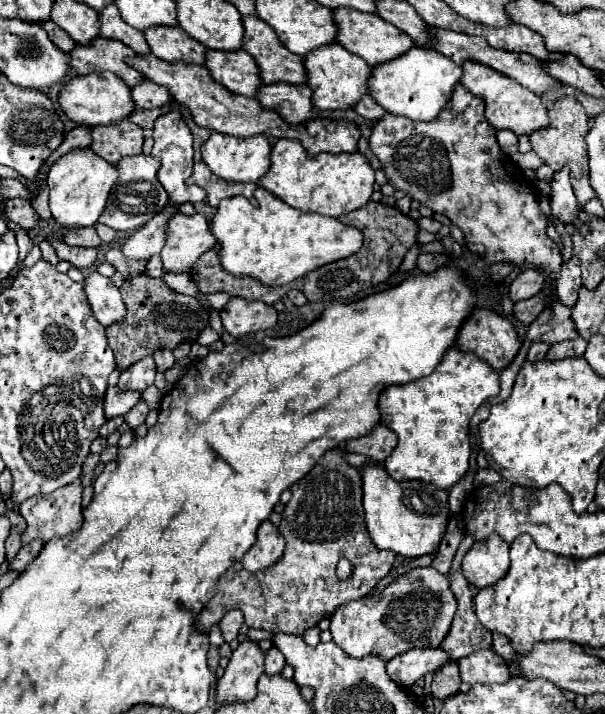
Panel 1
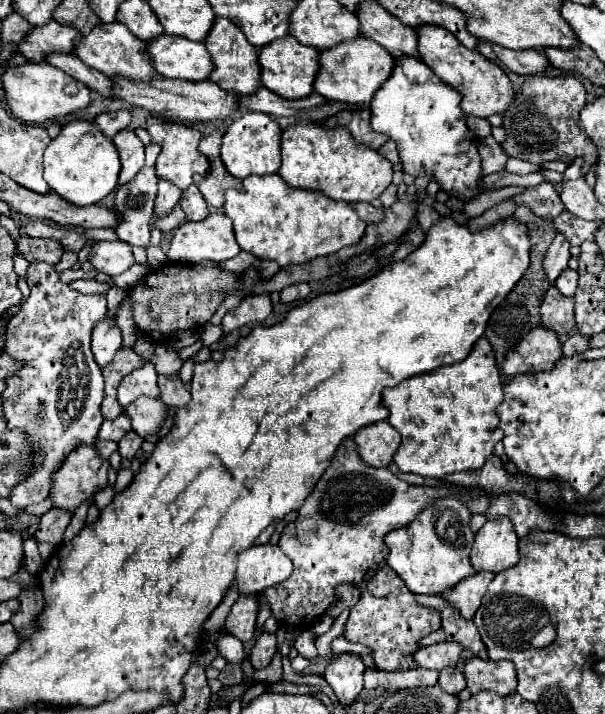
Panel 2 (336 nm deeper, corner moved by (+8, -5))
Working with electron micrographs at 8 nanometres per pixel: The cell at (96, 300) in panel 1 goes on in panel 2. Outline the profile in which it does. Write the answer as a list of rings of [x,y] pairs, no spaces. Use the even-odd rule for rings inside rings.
[[[110,317],[100,319],[92,331],[92,353],[96,363],[102,367],[108,361],[112,361],[120,345],[122,345],[122,333],[116,321]]]

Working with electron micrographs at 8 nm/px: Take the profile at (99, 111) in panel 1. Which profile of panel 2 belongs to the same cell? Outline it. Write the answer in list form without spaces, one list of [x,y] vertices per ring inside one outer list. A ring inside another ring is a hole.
[[[28,63],[24,67],[14,67],[2,75],[2,81],[4,81],[4,91],[6,91],[6,99],[8,99],[12,115],[30,125],[32,123],[38,125],[44,121],[52,121],[52,119],[70,115],[74,111],[88,107],[92,101],[90,89],[84,83],[80,83],[74,77],[70,77],[68,73],[64,73],[52,65]]]

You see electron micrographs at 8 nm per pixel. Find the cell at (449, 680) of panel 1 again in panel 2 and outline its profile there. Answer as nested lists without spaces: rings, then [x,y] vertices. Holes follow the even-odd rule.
[[[446,667],[440,671],[438,685],[440,685],[440,689],[444,689],[444,693],[456,695],[466,687],[466,681],[464,681],[462,671],[458,671],[456,667]]]

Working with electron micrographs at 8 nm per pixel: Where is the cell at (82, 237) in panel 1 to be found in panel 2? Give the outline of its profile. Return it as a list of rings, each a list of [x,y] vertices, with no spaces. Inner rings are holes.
[[[20,237],[16,243],[16,251],[24,255],[30,263],[32,261],[46,261],[46,263],[58,263],[64,249],[54,239],[32,239],[32,237]]]

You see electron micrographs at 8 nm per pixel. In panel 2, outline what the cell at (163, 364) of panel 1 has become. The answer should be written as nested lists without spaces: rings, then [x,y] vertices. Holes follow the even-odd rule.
[[[160,375],[158,385],[160,385],[160,401],[162,403],[182,407],[190,401],[190,391],[184,387],[184,383],[178,375],[172,375],[172,377]]]

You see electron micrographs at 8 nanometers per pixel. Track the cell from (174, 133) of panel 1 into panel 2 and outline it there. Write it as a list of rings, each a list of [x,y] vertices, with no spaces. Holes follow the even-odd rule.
[[[148,117],[146,131],[150,133],[152,143],[162,147],[162,153],[158,155],[158,161],[156,161],[156,175],[160,179],[166,179],[172,185],[176,185],[180,191],[186,191],[196,173],[198,175],[208,173],[208,169],[210,169],[208,159],[202,153],[198,153],[198,141],[202,137],[200,131],[186,127],[186,125],[180,125],[180,123],[174,123],[174,121],[164,121],[164,119],[158,119],[158,117]]]

